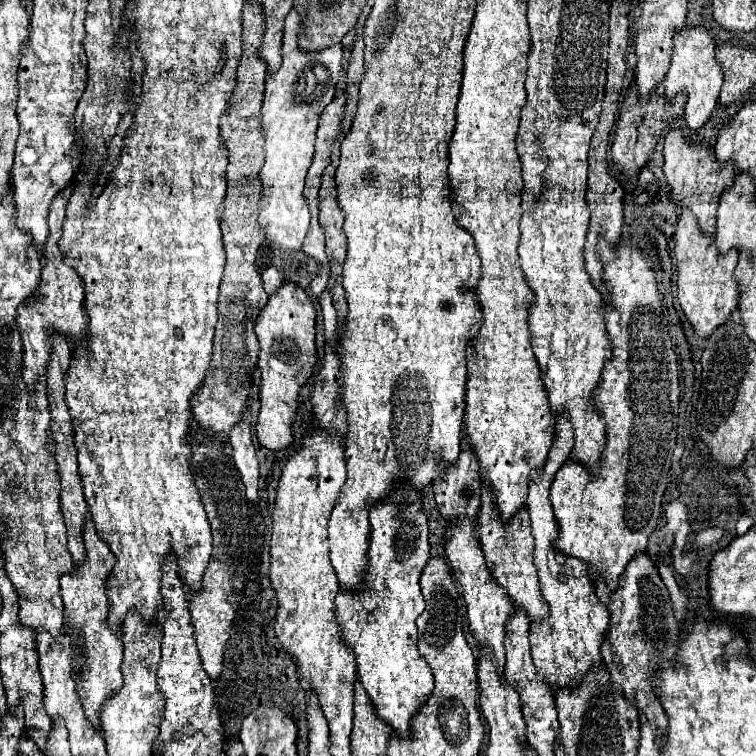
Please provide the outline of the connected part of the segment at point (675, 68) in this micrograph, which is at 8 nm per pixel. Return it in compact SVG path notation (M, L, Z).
M702 25L682 29L674 35L672 63L670 63L670 69L666 73L664 85L666 85L666 97L668 99L672 99L682 87L688 89L686 123L688 123L690 131L698 131L708 121L714 107L718 105L718 95L720 95L720 87L722 87L722 67L716 61L714 53L716 53L714 33Z

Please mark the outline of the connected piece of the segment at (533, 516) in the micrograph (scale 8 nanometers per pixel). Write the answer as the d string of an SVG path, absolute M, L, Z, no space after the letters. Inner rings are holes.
M560 415L556 419L556 437L552 443L552 451L548 453L548 461L540 475L532 475L532 483L528 487L526 507L530 513L530 527L536 539L534 549L534 565L540 577L540 593L550 607L548 619L530 621L530 647L532 661L536 663L538 677L546 681L552 689L576 685L582 675L586 675L592 667L600 665L600 645L604 641L604 633L608 629L608 609L598 601L594 593L594 583L588 575L588 563L582 559L564 555L554 549L554 541L558 539L558 523L552 513L552 505L548 499L550 485L554 481L556 471L566 463L572 453L572 423Z

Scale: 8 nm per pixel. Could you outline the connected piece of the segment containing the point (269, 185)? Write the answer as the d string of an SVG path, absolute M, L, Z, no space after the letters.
M292 9L290 15L286 17L286 25L284 25L282 63L276 73L266 75L266 93L264 93L264 105L262 105L262 127L266 133L266 163L260 171L260 179L262 179L264 187L262 187L258 223L266 233L266 241L272 241L274 247L278 247L282 251L300 251L302 241L308 233L310 211L308 211L308 203L306 203L302 191L304 191L308 169L312 165L312 157L314 157L318 117L320 117L322 109L334 99L336 85L340 83L342 49L344 49L342 43L336 43L322 51L306 53L298 47L298 29L300 29L300 15Z

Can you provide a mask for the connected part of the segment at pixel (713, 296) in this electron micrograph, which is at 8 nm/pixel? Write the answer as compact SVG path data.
M682 209L676 225L676 265L678 265L678 301L692 323L696 335L708 337L718 325L726 323L732 311L738 305L736 295L738 279L734 277L734 269L738 263L738 251L728 251L728 255L720 255L716 249L714 237L704 235L696 223L696 217Z

